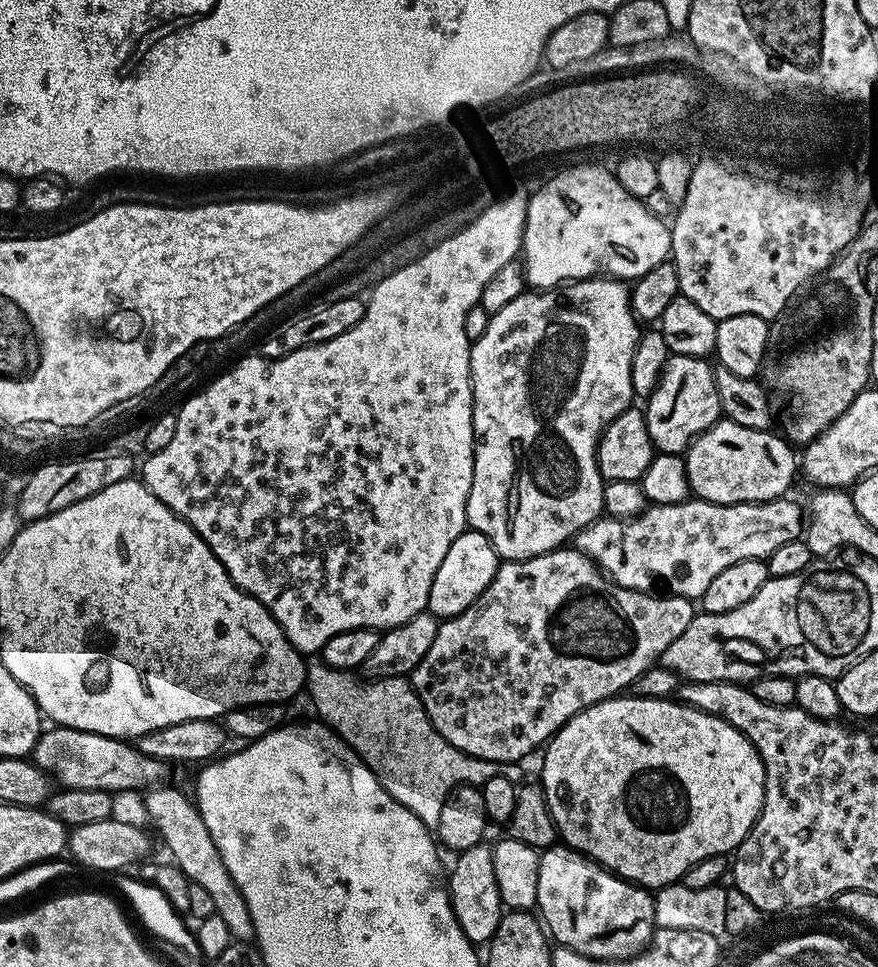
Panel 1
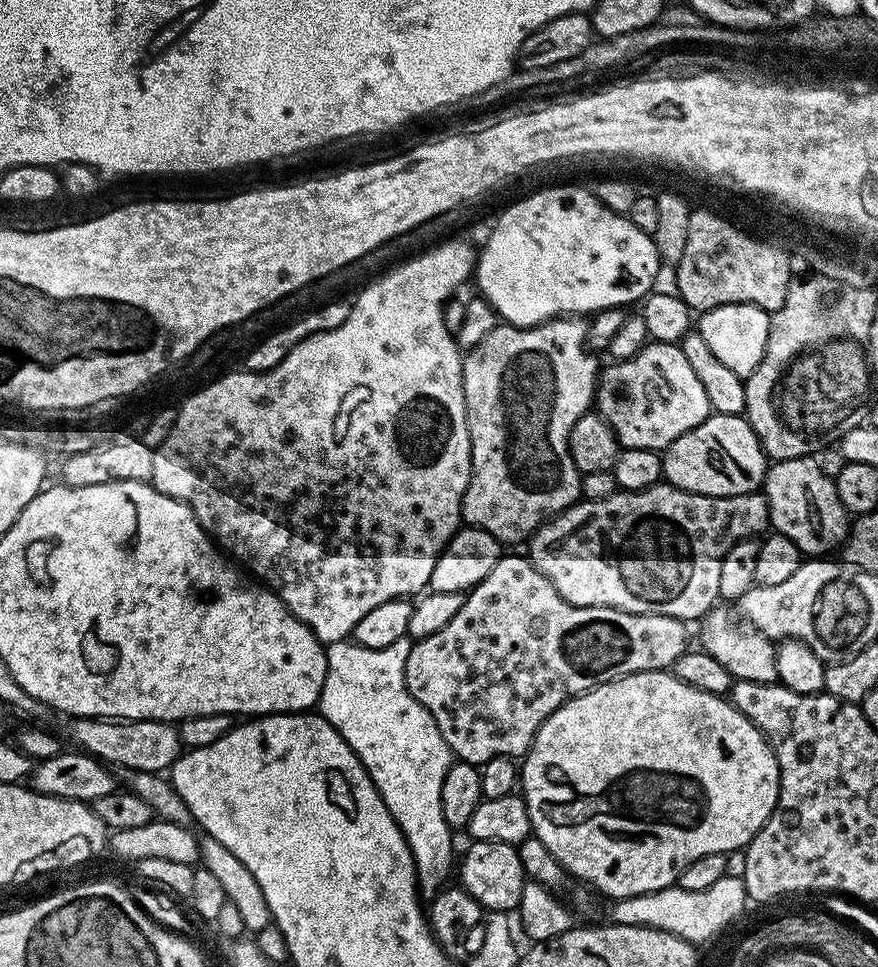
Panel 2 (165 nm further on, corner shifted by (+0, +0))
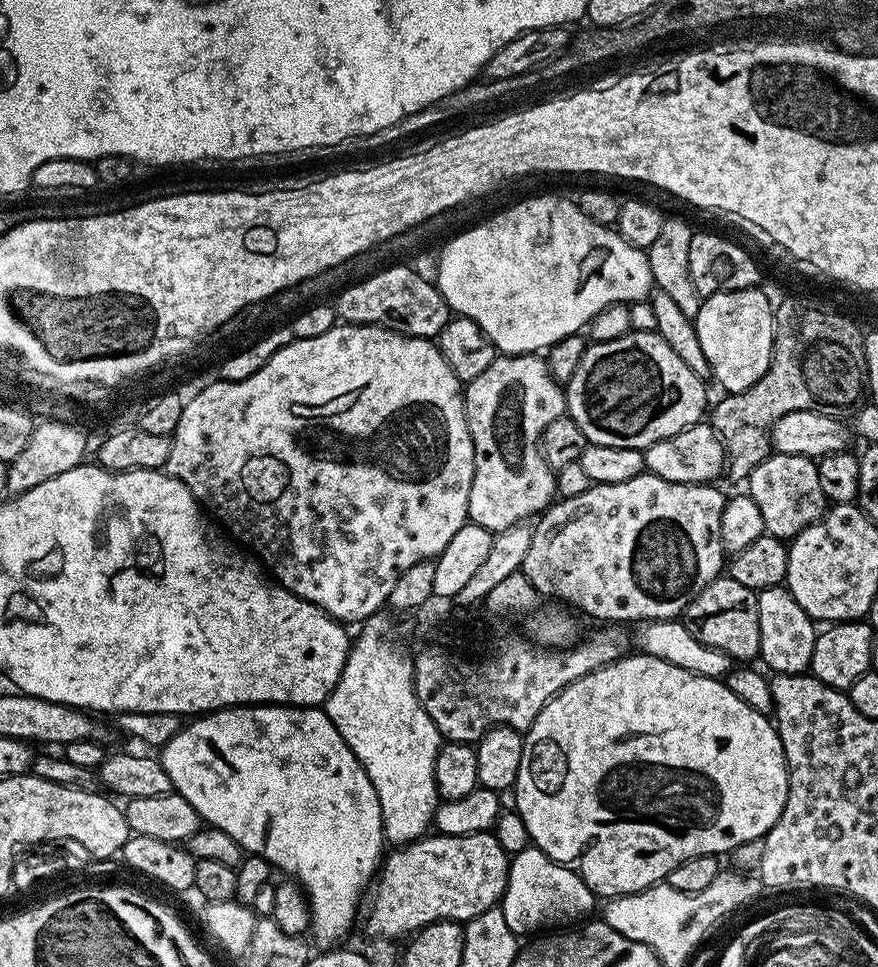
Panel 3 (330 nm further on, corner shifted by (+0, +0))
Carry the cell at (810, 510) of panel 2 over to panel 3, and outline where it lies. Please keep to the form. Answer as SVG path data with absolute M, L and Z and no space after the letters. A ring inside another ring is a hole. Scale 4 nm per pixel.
M776 452L754 466L746 481L747 495L758 502L762 510L764 531L769 536L788 542L806 526L818 522L826 511L822 482L818 482L818 463L810 456L795 456Z

